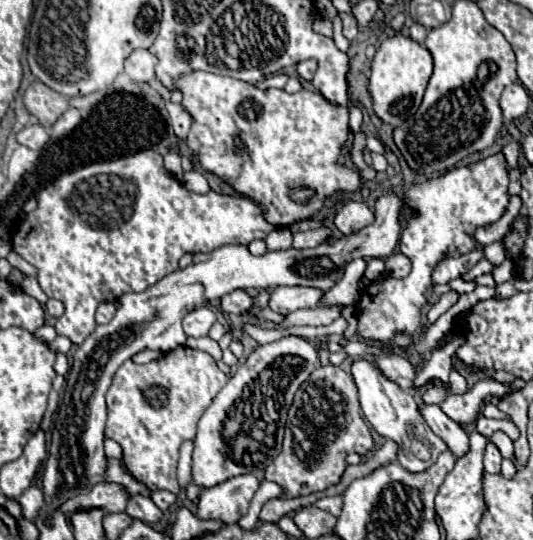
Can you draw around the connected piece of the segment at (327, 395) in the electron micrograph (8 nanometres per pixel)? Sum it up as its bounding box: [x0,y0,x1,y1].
[265,364,373,498]

